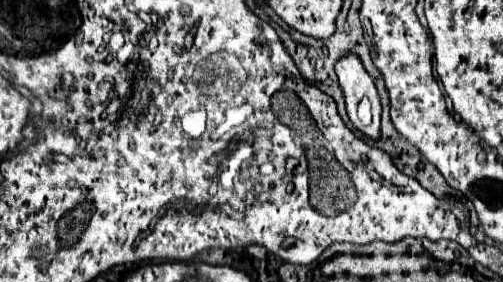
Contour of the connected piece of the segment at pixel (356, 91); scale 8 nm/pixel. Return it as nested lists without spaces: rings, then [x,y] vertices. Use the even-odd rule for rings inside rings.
[[[345,53],[337,65],[335,65],[335,73],[339,77],[339,85],[343,89],[345,95],[345,103],[347,103],[347,115],[351,119],[351,123],[365,135],[369,137],[379,137],[379,121],[381,121],[381,103],[379,103],[379,93],[375,89],[375,83],[371,79],[371,75],[367,73],[367,69],[363,67],[359,55],[355,53]],[[361,97],[369,97],[371,107],[373,107],[373,121],[371,125],[363,125],[357,117],[357,105],[361,101]]]

